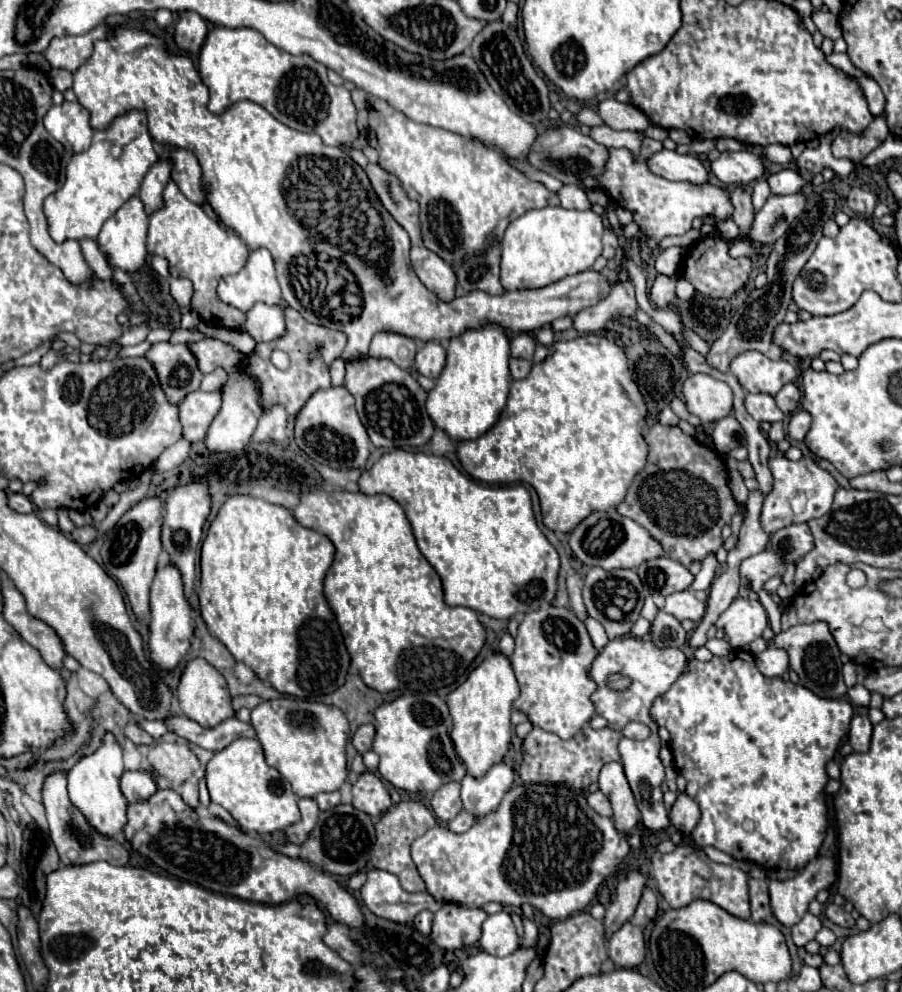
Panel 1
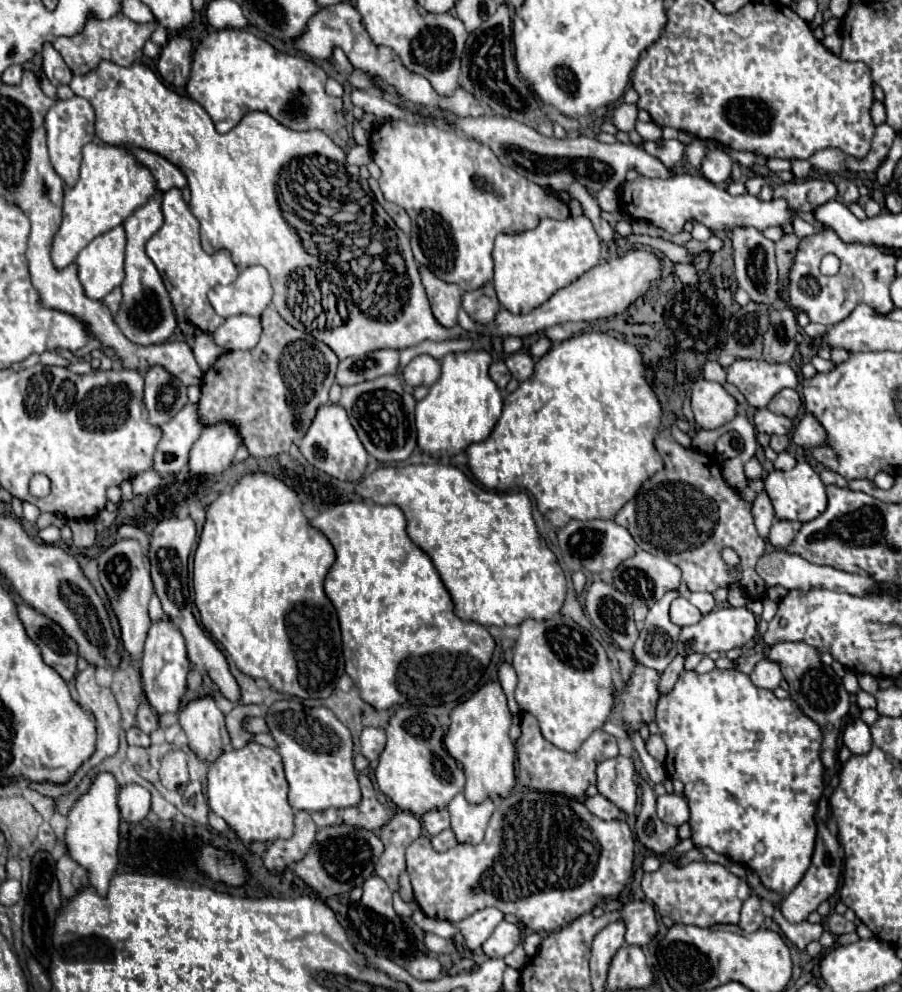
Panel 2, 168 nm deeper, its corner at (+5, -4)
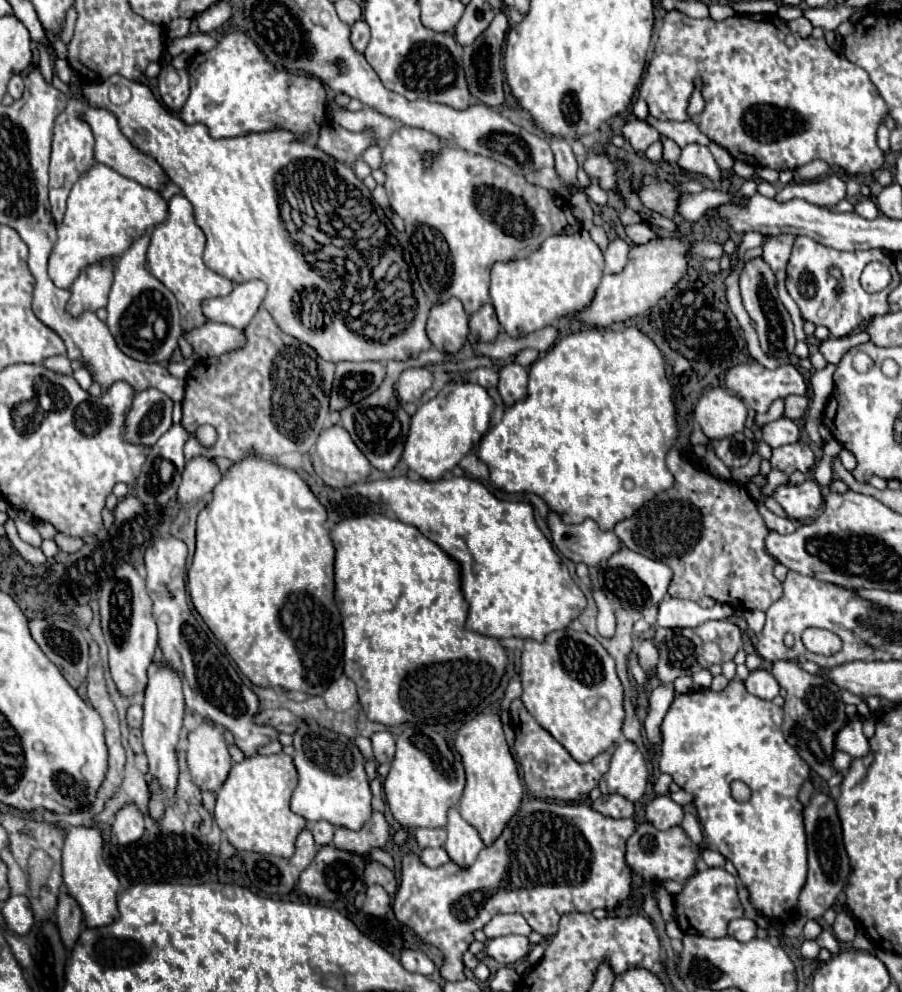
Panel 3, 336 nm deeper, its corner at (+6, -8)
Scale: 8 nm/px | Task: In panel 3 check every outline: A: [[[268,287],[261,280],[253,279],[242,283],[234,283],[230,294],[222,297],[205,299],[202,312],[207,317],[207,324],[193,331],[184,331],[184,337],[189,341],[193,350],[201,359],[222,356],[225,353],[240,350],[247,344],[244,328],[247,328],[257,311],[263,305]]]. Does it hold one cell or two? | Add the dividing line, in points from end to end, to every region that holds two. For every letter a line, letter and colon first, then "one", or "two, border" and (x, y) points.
A: two, border (208, 321), (228, 323), (243, 329)

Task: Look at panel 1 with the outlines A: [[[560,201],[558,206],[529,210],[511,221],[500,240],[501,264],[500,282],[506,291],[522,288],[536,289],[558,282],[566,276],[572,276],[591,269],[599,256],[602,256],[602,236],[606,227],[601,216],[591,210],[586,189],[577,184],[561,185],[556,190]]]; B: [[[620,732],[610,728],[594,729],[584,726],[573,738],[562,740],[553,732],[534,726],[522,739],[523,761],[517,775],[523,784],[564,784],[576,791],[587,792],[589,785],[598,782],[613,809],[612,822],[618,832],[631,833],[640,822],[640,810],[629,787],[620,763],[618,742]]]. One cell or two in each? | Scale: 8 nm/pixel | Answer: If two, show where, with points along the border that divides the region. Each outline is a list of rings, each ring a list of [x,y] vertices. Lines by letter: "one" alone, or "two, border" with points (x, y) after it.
A: two, border (559, 205), (568, 208), (590, 210)
B: two, border (619, 762), (611, 761), (607, 763), (600, 770), (598, 781)

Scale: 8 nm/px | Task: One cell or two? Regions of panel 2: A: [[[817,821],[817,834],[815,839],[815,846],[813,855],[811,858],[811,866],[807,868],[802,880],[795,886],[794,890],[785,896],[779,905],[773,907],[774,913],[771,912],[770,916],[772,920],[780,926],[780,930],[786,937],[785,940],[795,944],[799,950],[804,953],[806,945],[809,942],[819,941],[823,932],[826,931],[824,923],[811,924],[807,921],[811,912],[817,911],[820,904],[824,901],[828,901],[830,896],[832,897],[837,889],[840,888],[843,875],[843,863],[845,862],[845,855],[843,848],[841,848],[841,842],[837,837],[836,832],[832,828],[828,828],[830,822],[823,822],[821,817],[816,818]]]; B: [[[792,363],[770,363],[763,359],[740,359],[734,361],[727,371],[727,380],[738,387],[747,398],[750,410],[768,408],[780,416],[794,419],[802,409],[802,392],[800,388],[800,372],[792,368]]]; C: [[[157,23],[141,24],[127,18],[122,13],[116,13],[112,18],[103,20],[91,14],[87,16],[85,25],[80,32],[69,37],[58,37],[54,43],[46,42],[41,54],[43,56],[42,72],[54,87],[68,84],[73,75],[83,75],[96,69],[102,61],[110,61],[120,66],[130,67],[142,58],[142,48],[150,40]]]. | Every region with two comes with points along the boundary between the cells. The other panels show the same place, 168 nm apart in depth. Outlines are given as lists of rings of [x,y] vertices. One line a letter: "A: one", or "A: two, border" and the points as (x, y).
A: two, border (779, 905), (781, 913), (788, 920), (793, 922), (806, 921)
B: two, border (797, 389), (792, 387), (782, 389), (767, 404), (767, 407)
C: two, border (53, 43), (53, 47), (61, 55), (61, 58), (73, 74)

